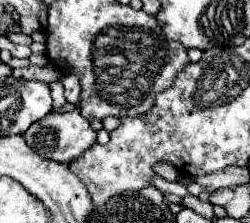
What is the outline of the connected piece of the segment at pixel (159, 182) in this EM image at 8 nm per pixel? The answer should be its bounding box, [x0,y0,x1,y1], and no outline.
[151,176,187,198]

